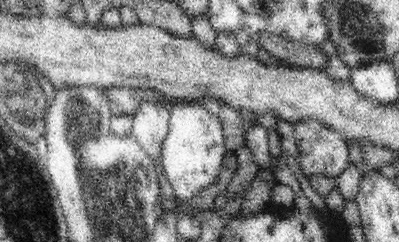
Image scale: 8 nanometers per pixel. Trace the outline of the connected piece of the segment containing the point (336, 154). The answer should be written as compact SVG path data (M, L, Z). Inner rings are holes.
M305 120L305 122L295 123L295 130L293 130L292 135L300 154L296 161L304 174L317 173L335 178L347 166L350 166L350 145L339 133L335 133L331 128L322 126L315 120Z

